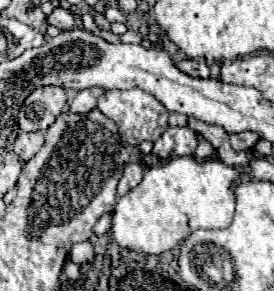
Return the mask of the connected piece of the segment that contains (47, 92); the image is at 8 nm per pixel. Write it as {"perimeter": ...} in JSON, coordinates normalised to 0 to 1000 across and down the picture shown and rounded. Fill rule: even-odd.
{"perimeter":[[[219,296],[131,302],[80,357],[66,392],[66,433],[80,454],[161,454],[234,378],[241,309]]]}

